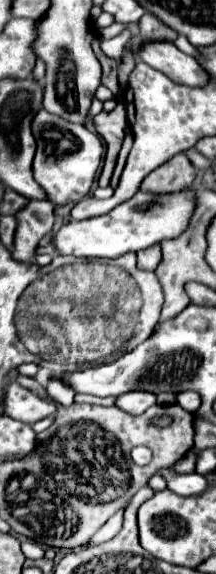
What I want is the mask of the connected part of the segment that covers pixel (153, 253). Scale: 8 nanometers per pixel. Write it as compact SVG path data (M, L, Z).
M159 244L137 252L137 262L139 262L139 268L143 268L143 270L157 270L161 260L163 260L163 256L161 256L161 246Z

